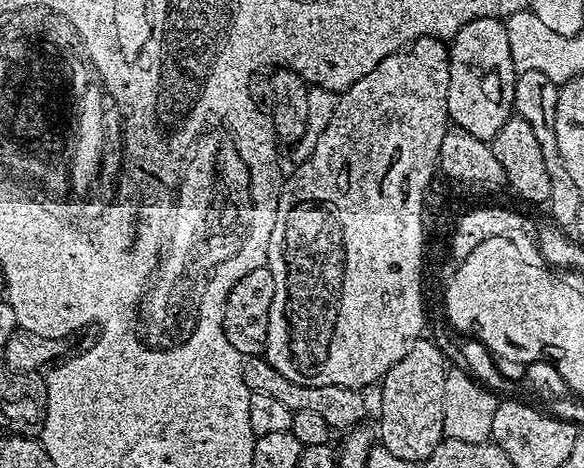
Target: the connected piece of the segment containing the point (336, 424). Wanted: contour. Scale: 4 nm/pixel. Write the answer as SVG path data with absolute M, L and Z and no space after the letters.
M253 356L244 359L242 368L242 380L247 389L252 392L263 392L278 398L292 412L297 410L310 410L316 414L321 414L325 422L333 430L350 430L364 423L363 419L367 416L367 400L363 397L364 393L357 388L349 386L298 386L295 382L290 382L283 374L274 370L266 357Z

